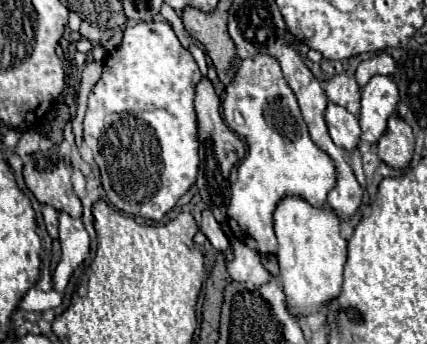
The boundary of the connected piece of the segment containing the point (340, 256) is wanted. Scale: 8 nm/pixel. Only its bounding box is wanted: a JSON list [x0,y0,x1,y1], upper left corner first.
[274,197,346,315]

